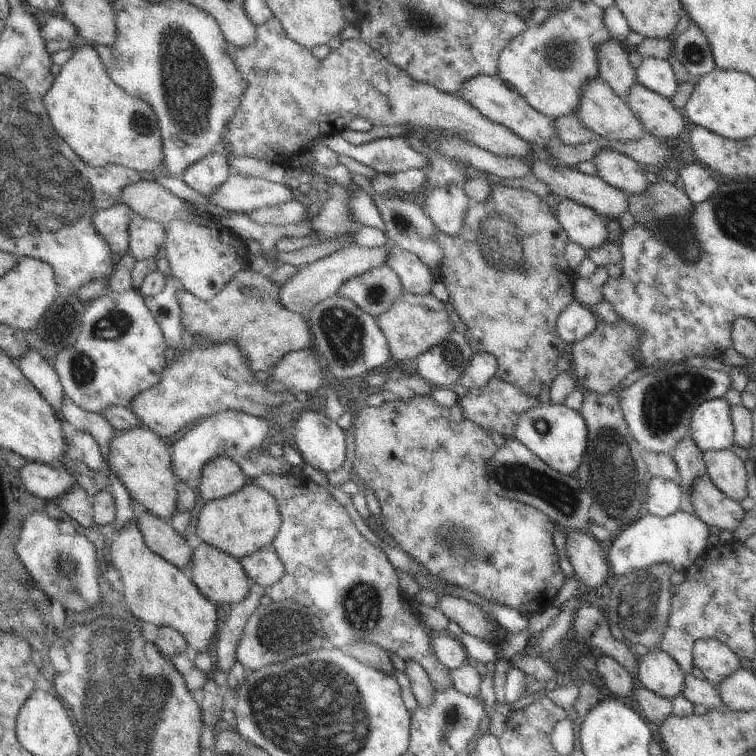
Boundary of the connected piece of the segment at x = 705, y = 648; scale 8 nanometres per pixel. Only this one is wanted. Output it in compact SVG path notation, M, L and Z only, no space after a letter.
M712 636L695 643L691 664L698 667L706 680L719 686L741 667L741 657L721 637Z

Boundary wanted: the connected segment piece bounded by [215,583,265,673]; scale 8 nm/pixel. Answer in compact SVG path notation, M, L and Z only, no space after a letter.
M253 584L250 593L229 611L228 618L216 634L216 665L218 671L230 673L236 662L235 653L248 618L259 608L265 588Z

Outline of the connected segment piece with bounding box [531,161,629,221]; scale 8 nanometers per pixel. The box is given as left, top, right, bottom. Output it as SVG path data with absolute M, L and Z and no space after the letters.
M537 161L531 172L538 180L546 183L552 193L588 206L604 219L609 218L612 221L619 221L625 213L629 212L629 195L621 189L607 184L601 177L588 176L567 166L553 167L550 162L547 163L546 161Z

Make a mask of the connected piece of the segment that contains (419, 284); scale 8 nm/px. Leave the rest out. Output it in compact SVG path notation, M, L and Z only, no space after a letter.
M391 246L386 265L390 266L395 274L398 274L401 286L411 294L429 294L436 282L433 272L415 253L399 247Z

